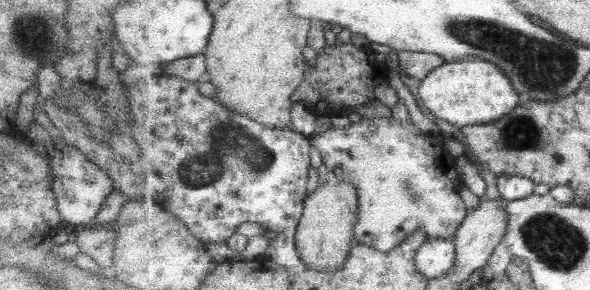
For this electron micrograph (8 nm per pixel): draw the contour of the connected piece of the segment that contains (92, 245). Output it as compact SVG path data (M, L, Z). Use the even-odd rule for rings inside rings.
M96 224L92 229L79 232L75 241L80 252L90 255L101 267L111 267L114 261L114 245L117 226L114 224Z

